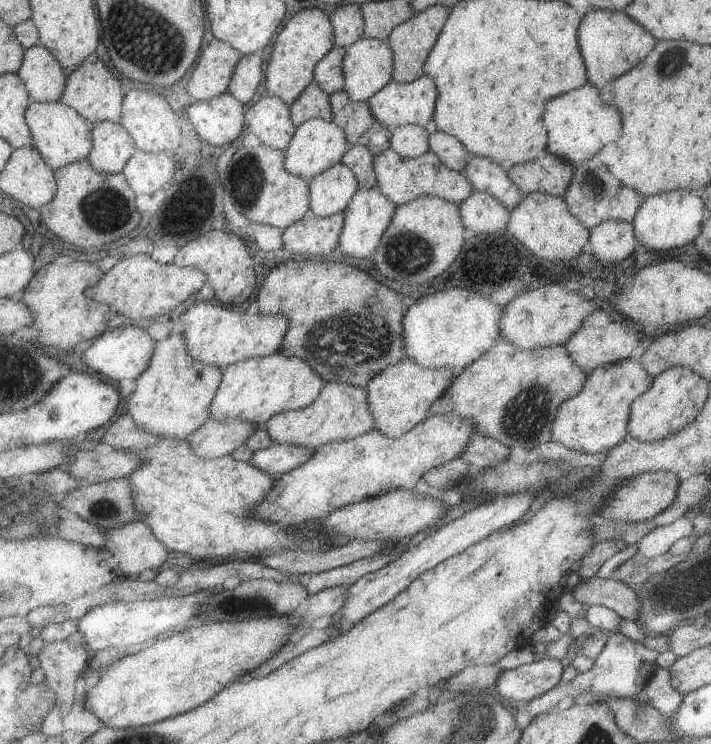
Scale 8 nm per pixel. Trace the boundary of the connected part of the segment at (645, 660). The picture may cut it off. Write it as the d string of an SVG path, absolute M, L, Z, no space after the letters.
M621 633L607 635L601 652L594 658L589 670L577 673L569 682L560 683L549 690L553 704L563 696L579 696L579 694L617 694L621 698L633 698L642 693L642 688L653 674L657 665L655 658L658 652L643 646L640 641L633 641Z

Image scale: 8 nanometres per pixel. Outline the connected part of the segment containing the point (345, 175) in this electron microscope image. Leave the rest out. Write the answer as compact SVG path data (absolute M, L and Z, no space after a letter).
M341 162L312 178L310 189L311 214L327 218L345 211L360 186L355 172Z

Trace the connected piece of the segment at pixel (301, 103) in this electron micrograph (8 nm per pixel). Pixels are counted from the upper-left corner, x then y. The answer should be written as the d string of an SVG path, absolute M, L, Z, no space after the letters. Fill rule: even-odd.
M313 79L311 85L307 86L304 93L292 104L293 122L299 127L309 119L321 118L333 122L335 113L331 102L332 95L327 94L323 87Z

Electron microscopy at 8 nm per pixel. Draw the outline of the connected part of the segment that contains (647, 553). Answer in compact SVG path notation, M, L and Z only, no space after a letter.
M691 515L678 518L673 524L654 527L639 540L634 557L641 554L643 558L655 558L667 551L674 540L688 537L693 532Z

